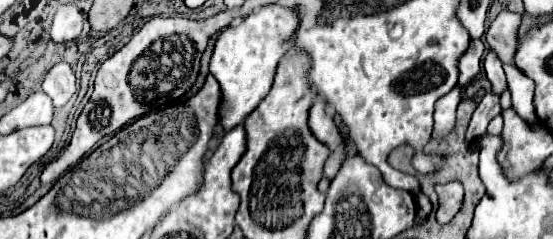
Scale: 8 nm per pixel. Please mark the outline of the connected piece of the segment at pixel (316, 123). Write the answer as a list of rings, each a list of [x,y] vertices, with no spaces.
[[[315,97],[313,105],[309,109],[309,129],[317,137],[317,141],[327,145],[331,151],[331,155],[327,157],[325,167],[323,167],[323,177],[333,179],[335,173],[339,171],[341,161],[343,161],[345,145],[343,145],[341,133],[337,131],[335,121],[325,115],[325,101],[321,97]]]

